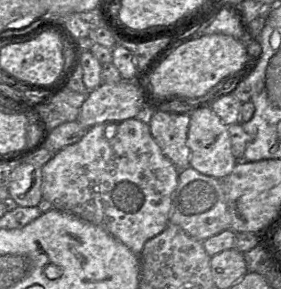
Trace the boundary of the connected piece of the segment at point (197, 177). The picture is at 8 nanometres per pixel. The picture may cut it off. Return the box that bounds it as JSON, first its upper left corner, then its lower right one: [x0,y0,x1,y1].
[169,166,230,241]

